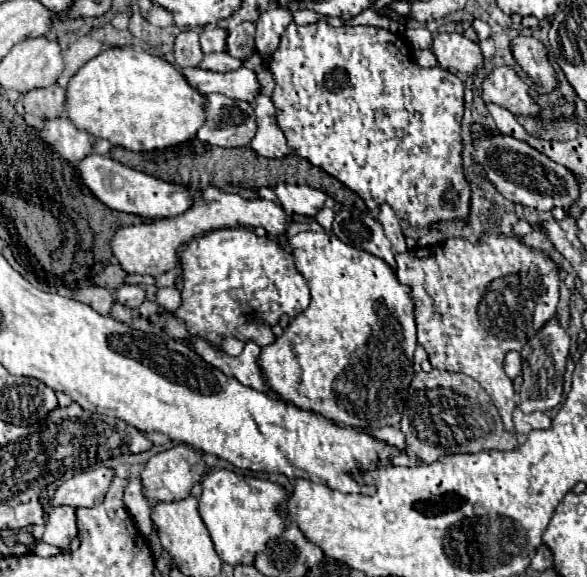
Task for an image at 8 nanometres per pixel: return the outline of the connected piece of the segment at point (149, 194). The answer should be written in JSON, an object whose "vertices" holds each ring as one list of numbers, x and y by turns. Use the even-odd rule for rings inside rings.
{"vertices":[[88,154,84,160,80,160,78,172,80,172,84,186,102,204,106,204,108,208,118,210,118,212,136,214,142,218,168,218,168,216,178,216,180,212,186,212,192,206,192,198,184,186,162,182,154,176,132,170,132,168,128,168,108,156]]}

